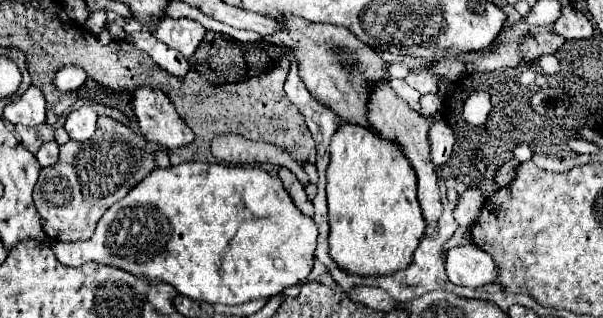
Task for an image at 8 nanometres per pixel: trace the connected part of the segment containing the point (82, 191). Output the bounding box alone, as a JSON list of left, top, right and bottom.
[33,117,165,241]

